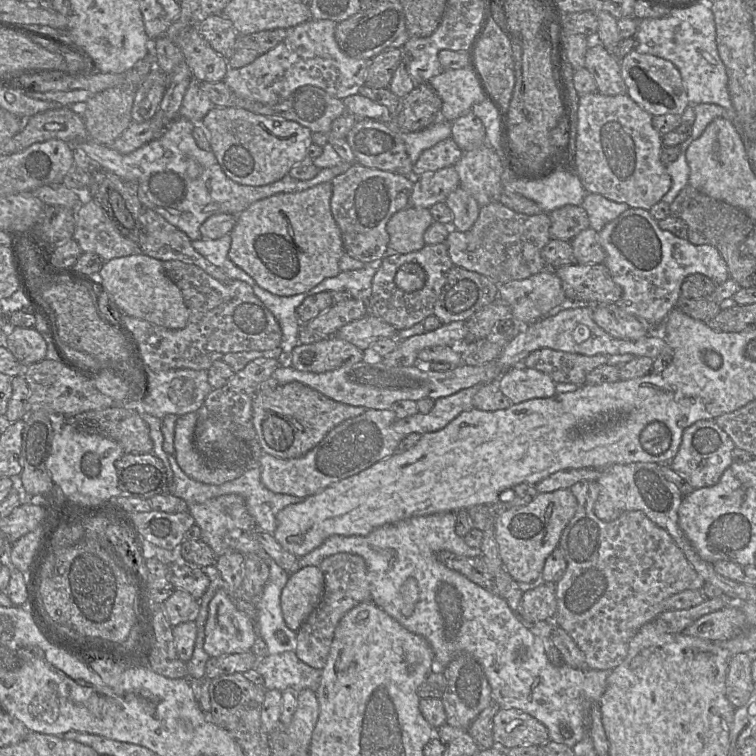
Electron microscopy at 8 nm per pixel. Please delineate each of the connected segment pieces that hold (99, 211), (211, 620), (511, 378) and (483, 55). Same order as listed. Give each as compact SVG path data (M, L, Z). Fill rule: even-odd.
M90 201L76 212L73 238L82 253L96 253L104 261L135 253L143 254L138 244L121 235L97 201Z
M218 590L208 605L204 650L210 657L251 651L255 624L233 603L225 590Z
M524 366L504 372L497 380L497 385L512 404L550 398L556 394L556 383L549 375Z
M493 18L474 49L473 62L491 96L507 111L515 85L514 59L507 32Z

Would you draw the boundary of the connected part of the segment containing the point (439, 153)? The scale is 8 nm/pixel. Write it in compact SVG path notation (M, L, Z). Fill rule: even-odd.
M447 138L424 150L416 163L413 164L413 172L417 176L421 176L426 172L454 166L461 158L462 153L463 151L457 146L453 138Z

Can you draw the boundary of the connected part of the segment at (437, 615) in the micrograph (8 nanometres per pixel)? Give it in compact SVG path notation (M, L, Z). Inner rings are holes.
M443 512L386 524L365 536L332 535L308 554L298 557L293 569L287 572L293 574L305 566L319 566L326 557L341 552L361 556L367 566L371 601L408 631L427 640L434 653L431 672L443 672L455 657L462 653L470 654L481 665L487 677L493 701L503 709L516 708L528 713L547 728L550 741L573 748L589 733L592 708L600 704L611 670L577 669L567 664L554 666L545 652L545 641L528 629L528 625L509 608L505 599L441 563L437 554L443 550L466 557L482 556L480 548L468 546L457 535L455 524L456 512ZM409 577L415 578L418 583L419 599L413 614L406 617L401 612L400 587Z

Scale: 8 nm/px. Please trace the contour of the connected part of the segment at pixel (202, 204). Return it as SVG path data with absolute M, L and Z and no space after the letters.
M178 117L168 125L160 136L128 154L122 154L92 138L83 142L80 147L92 160L97 162L93 163L95 169L102 166L125 181L136 182L137 195L143 207L160 214L167 222L183 231L191 241L202 239L200 226L214 215L229 214L237 217L252 204L276 194L300 192L324 182L331 182L336 176L345 173L351 166L348 163L341 163L334 167L320 169L319 173L310 180L296 180L287 174L282 179L265 186L241 185L225 175L211 150L202 150L197 146L193 137L194 127L195 124L191 121Z

